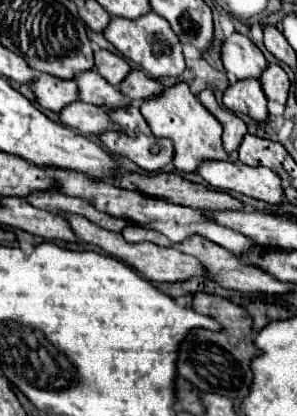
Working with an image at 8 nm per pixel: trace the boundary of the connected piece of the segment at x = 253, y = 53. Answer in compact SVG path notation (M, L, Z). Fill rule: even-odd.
M234 32L222 42L220 60L224 64L224 70L242 78L258 78L260 72L268 66L264 54L258 50L258 46L244 34Z

